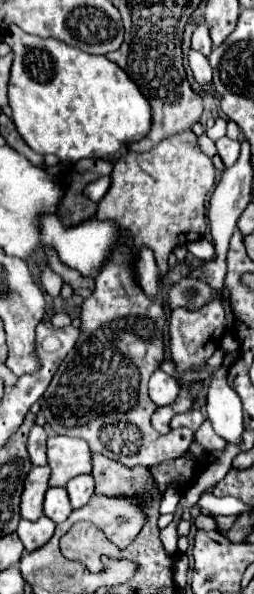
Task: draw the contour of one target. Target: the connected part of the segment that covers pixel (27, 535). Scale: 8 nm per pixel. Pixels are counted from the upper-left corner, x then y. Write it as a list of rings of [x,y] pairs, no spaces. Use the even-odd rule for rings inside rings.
[[[46,515],[40,517],[38,521],[26,521],[26,519],[20,519],[18,523],[18,537],[22,539],[26,551],[36,551],[40,549],[42,545],[46,545],[52,535],[54,535],[54,527],[56,523],[50,521]]]

